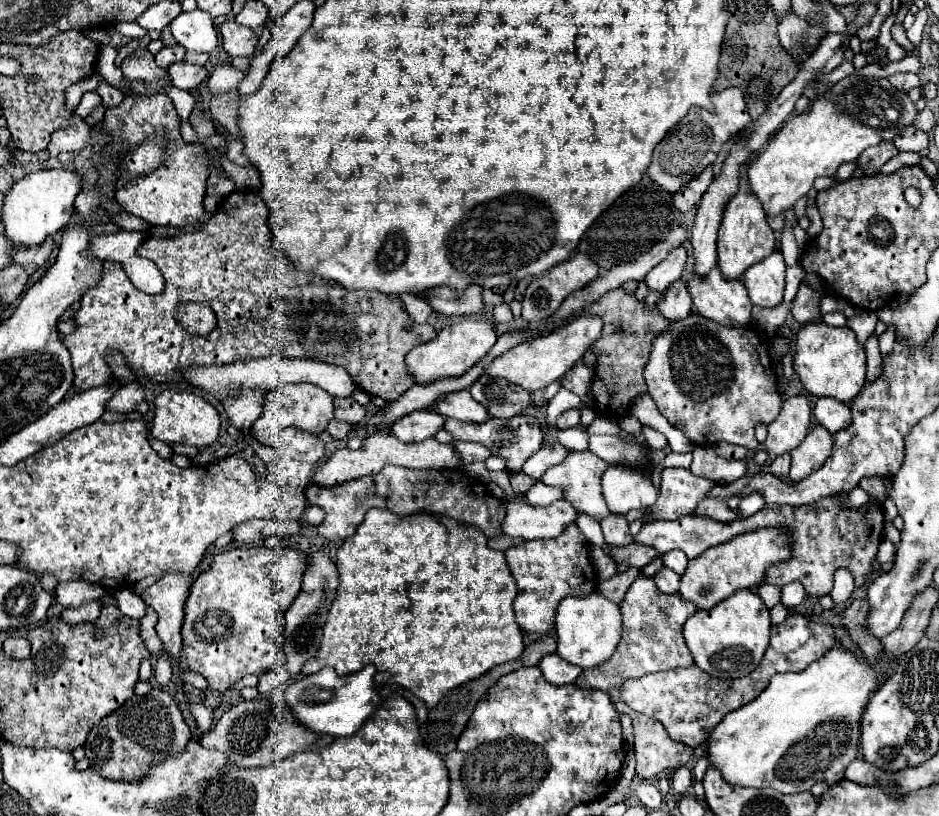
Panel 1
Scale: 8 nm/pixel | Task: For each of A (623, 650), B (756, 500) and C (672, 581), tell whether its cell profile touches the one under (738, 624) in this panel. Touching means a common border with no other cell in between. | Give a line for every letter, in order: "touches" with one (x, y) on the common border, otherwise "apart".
A: touches (684, 638)
B: apart
C: apart

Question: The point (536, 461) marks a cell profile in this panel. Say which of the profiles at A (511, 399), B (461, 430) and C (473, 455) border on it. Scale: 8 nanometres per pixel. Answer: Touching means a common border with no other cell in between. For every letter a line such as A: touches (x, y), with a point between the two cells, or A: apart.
A: apart
B: touches (529, 457)
C: apart

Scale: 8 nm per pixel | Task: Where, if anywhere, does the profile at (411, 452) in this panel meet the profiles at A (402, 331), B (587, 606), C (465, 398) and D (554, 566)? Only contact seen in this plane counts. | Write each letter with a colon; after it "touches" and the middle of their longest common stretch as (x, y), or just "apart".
A: apart
B: apart
C: apart
D: apart

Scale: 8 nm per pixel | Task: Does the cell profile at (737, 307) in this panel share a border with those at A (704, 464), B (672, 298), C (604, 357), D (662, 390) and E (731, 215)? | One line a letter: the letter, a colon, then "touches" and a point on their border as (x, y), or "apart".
A: apart
B: touches (690, 295)
C: apart
D: touches (719, 323)
E: touches (724, 277)

